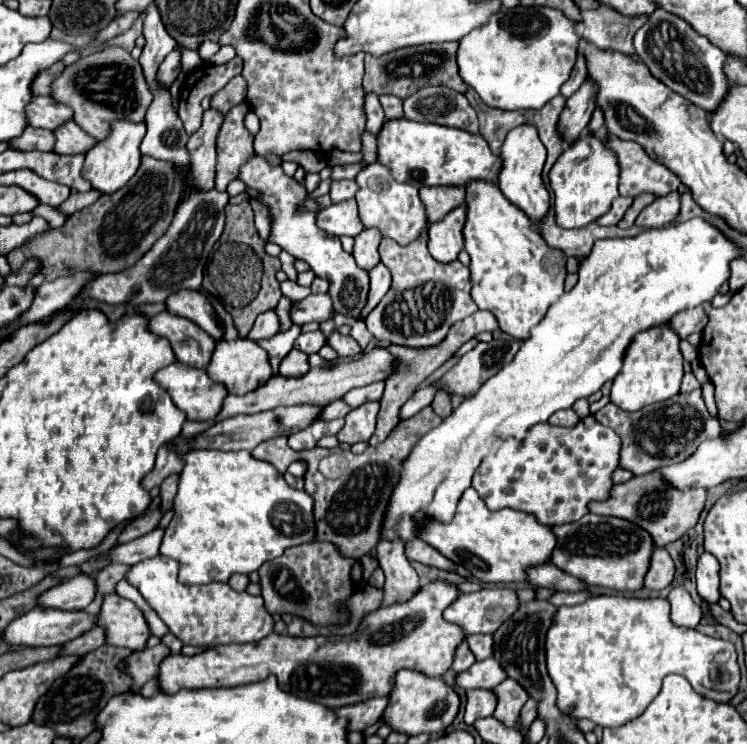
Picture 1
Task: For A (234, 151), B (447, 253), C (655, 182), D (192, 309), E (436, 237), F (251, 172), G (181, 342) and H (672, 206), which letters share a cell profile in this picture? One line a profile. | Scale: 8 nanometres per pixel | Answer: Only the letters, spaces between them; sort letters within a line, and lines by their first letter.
A
B E
C
D
F
G
H

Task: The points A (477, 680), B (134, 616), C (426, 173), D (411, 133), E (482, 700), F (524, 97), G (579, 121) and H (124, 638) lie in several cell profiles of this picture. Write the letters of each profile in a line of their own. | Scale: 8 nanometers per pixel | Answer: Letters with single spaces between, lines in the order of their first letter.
A
B H
C D
E
F
G

